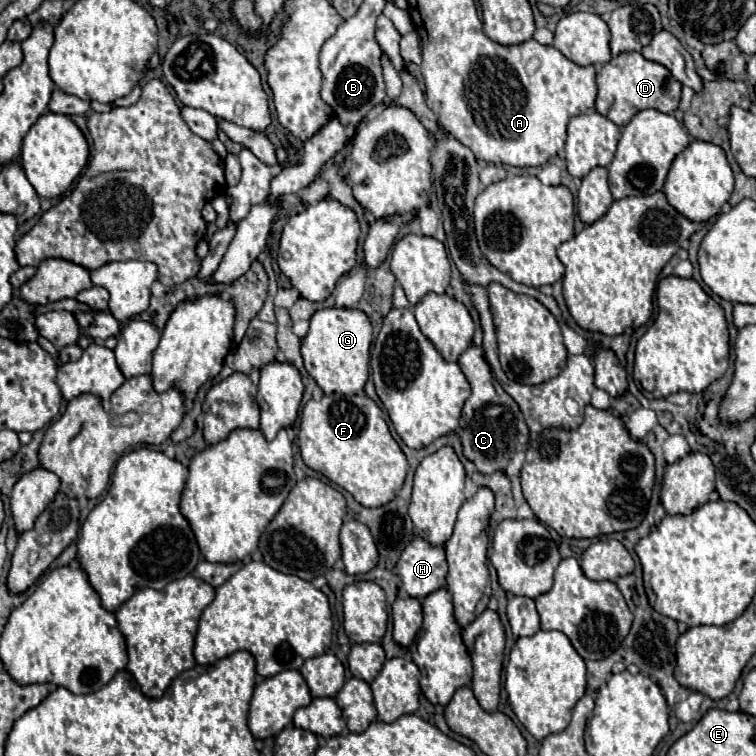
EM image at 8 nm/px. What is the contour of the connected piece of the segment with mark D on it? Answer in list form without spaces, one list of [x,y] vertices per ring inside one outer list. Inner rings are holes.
[[[634,51],[616,55],[606,65],[600,65],[596,73],[596,85],[598,85],[596,111],[608,117],[618,127],[624,127],[642,109],[672,113],[680,103],[680,89],[682,89],[682,85],[676,79],[672,79],[666,67],[652,63]]]

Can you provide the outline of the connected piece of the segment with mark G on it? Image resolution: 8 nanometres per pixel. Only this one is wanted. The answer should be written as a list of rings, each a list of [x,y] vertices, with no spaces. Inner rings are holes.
[[[338,307],[322,309],[312,315],[310,331],[302,339],[304,367],[326,395],[358,395],[364,391],[370,375],[370,343],[372,325],[362,311]]]

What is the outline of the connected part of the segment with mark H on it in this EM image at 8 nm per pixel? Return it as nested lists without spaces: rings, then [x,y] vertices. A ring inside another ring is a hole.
[[[416,537],[400,555],[396,573],[404,591],[414,599],[426,599],[430,593],[446,587],[448,565],[442,547],[432,547]]]

